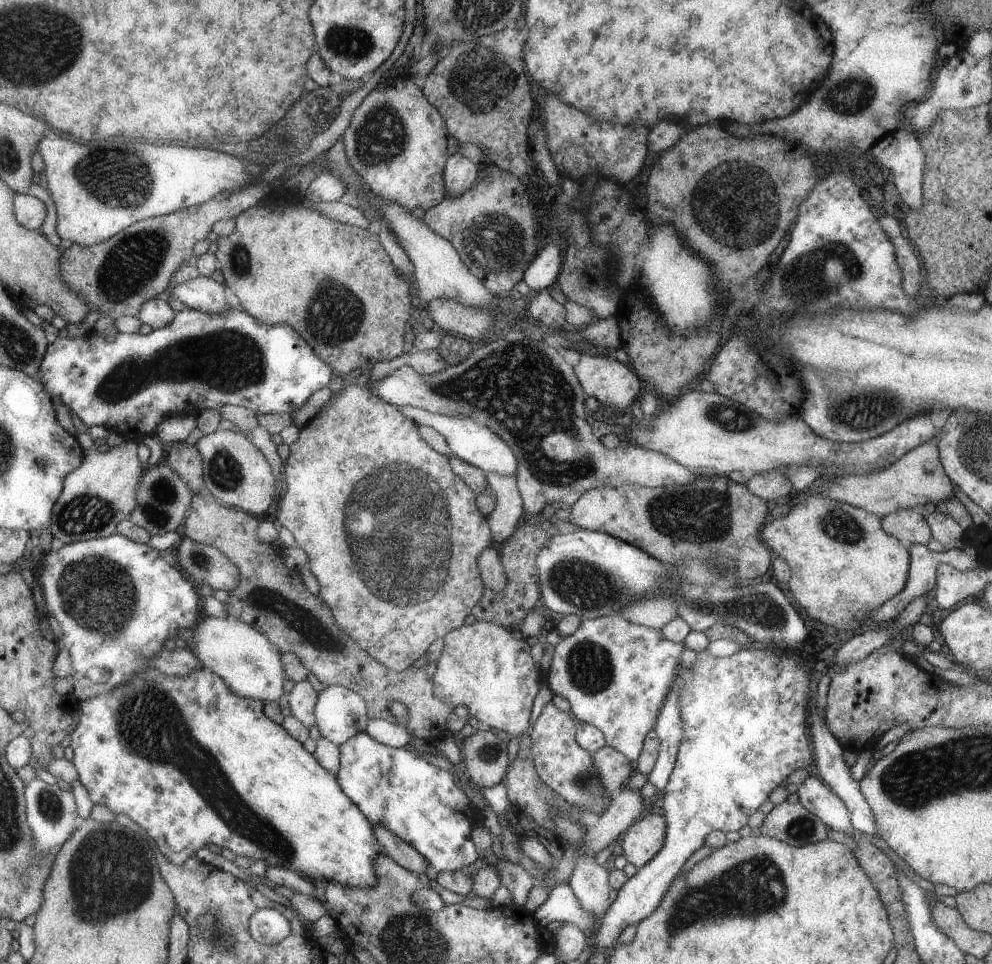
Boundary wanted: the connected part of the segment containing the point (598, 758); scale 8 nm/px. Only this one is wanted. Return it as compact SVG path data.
M602 746L592 753L593 766L596 768L604 788L604 794L611 799L622 788L631 774L631 762L613 747Z

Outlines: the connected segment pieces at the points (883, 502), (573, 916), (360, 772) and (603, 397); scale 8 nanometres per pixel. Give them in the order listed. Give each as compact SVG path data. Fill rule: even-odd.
M936 435L876 473L839 476L822 479L822 482L820 495L837 502L849 503L879 518L896 510L922 508L927 502L935 506L938 502L954 496L950 478L943 472L938 457Z
M566 882L557 883L548 892L545 902L537 907L533 916L541 928L553 920L575 923L587 938L588 945L598 924L598 920L595 920L592 914L580 907L579 901Z
M364 730L347 739L341 746L342 759L338 774L343 792L358 806L371 823L389 829L402 841L410 844L438 873L439 871L459 871L463 866L476 864L474 844L470 837L472 826L483 825L481 816L465 793L461 792L449 772L443 772L423 758L415 756L403 747L388 747L375 742Z
M581 352L579 360L574 366L574 373L583 385L583 390L586 390L587 396L594 397L603 407L609 407L612 410L623 410L623 408L631 406L639 392L640 378L632 368L604 355Z

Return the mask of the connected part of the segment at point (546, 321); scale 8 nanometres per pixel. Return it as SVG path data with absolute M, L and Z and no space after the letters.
M548 290L531 293L528 304L529 316L541 322L547 328L562 329L565 327L565 309L561 302L553 299Z

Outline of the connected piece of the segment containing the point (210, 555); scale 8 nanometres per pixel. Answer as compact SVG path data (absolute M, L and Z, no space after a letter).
M184 535L180 543L176 545L177 560L180 566L191 580L196 584L208 584L213 590L223 589L226 592L232 591L241 580L241 571L233 561L225 555L221 549L205 543L198 543L191 537Z

